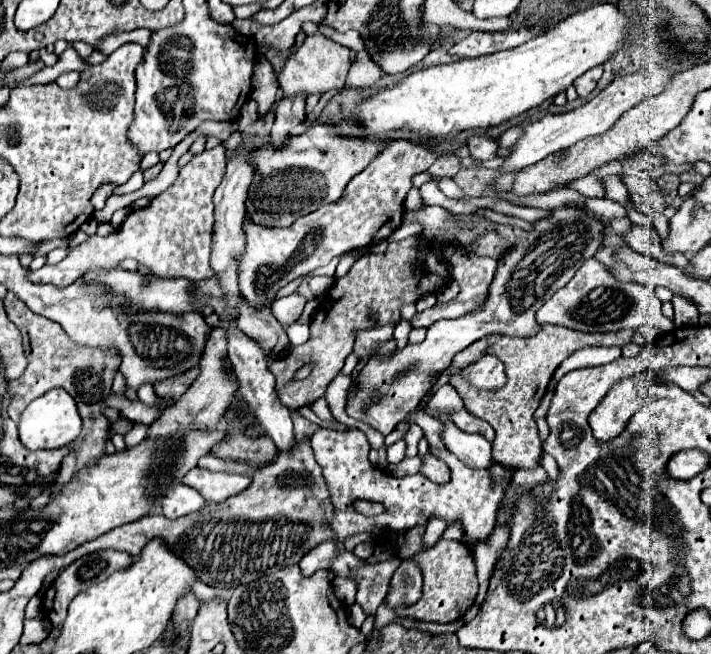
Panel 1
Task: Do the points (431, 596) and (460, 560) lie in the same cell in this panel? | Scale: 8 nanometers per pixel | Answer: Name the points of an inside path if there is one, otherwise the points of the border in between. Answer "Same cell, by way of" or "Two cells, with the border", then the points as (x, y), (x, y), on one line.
Same cell, by way of (439, 593)

